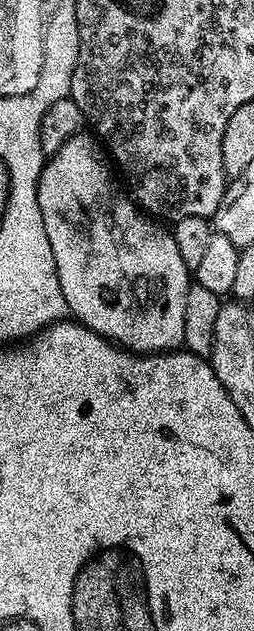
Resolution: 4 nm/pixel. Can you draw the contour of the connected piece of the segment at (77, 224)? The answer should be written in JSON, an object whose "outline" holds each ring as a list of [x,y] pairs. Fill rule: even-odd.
{"outline":[[[85,132],[77,133],[72,139],[68,139],[64,143],[64,147],[60,147],[60,151],[56,151],[53,155],[47,160],[46,164],[42,167],[42,174],[40,175],[40,183],[38,184],[38,198],[40,199],[40,215],[44,215],[44,231],[48,231],[48,243],[52,246],[52,259],[56,259],[56,271],[58,272],[58,278],[60,279],[60,291],[64,291],[64,303],[66,304],[69,316],[73,320],[79,321],[81,325],[86,325],[92,331],[96,331],[101,335],[101,337],[108,338],[109,341],[114,342],[115,345],[129,349],[132,353],[137,353],[139,355],[145,355],[147,353],[169,353],[171,351],[177,350],[184,342],[184,299],[188,295],[190,286],[192,284],[192,273],[191,270],[188,270],[184,267],[184,259],[180,259],[180,250],[176,247],[176,239],[174,238],[173,232],[169,228],[166,229],[159,223],[153,216],[147,215],[127,194],[124,192],[122,194],[122,189],[120,186],[114,182],[114,177],[110,174],[110,169],[106,166],[106,161],[108,162],[107,154],[104,152],[103,146],[99,144],[93,136],[86,137]]]}

